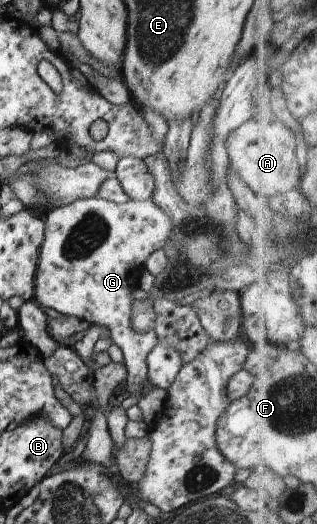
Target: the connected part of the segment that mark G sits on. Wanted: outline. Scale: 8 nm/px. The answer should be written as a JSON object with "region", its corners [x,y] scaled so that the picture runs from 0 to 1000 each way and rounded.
{"region":[[[312,374],[246,380],[233,387],[164,397],[142,424],[139,462],[123,477],[114,513],[104,571],[136,590],[170,590],[202,603],[240,605],[278,613],[293,622],[334,624],[363,655],[391,676],[394,700],[404,708],[404,761],[382,775],[404,781],[432,773],[457,754],[454,727],[467,714],[464,679],[492,662],[498,643],[479,634],[438,635],[416,630],[413,592],[423,553],[438,546],[445,517],[457,511],[461,494],[486,479],[514,475],[543,448],[543,426],[530,410],[495,391],[461,382],[410,382],[391,389],[350,387]]]}

